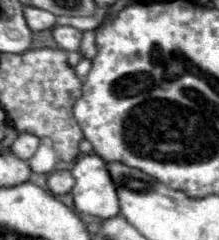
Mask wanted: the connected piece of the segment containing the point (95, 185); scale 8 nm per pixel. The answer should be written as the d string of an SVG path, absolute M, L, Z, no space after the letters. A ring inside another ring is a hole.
M97 154L81 156L71 174L75 178L71 194L79 212L99 218L113 218L119 214L119 198L103 158Z

